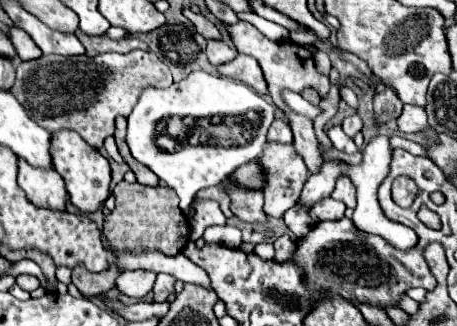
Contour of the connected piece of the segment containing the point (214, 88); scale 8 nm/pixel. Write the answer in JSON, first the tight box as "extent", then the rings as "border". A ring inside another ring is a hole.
{"extent":[127,72,275,214],"border":[[[193,72],[189,74],[185,80],[165,88],[165,90],[157,90],[157,88],[147,88],[137,106],[133,108],[133,112],[129,114],[129,126],[127,126],[127,144],[129,150],[133,154],[135,160],[139,160],[141,164],[149,166],[159,180],[163,180],[167,186],[171,186],[179,200],[181,200],[181,210],[187,214],[189,204],[193,200],[193,196],[207,186],[217,186],[221,184],[235,168],[239,168],[241,164],[259,158],[263,154],[265,148],[265,134],[271,126],[271,122],[275,120],[275,106],[269,104],[265,100],[265,96],[259,96],[257,92],[253,92],[249,86],[223,78],[223,76],[213,76],[207,72]],[[249,110],[261,112],[261,124],[259,124],[259,132],[257,136],[245,144],[245,146],[217,146],[213,147],[209,144],[197,144],[197,146],[185,145],[175,152],[163,152],[157,144],[155,144],[155,126],[161,120],[167,120],[171,116],[193,116],[193,118],[213,118],[213,116],[235,116],[235,114],[245,114]]]}

